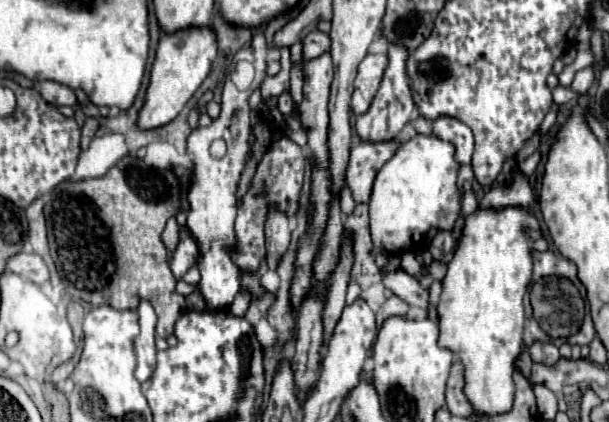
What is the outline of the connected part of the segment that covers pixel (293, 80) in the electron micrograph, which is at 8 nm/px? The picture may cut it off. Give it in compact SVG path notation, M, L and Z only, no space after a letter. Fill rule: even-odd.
M302 65L292 67L292 77L290 77L290 95L294 101L294 109L298 111L298 105L302 101Z

